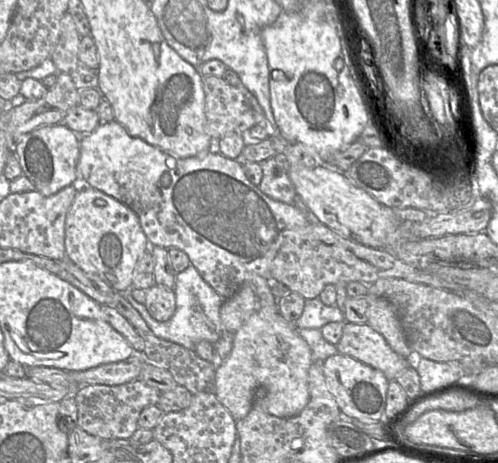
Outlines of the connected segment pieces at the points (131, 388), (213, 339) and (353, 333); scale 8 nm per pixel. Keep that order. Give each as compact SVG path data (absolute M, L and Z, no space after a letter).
M139 379L120 385L83 385L74 394L77 404L77 427L103 440L130 439L138 429L141 411L157 405L161 392Z
M192 264L185 270L175 274L173 289L175 292L176 308L172 317L165 322L159 322L152 318L145 305L136 301L129 292L125 293L125 297L139 312L156 337L174 342L189 350L193 350L194 346L202 340L206 340L214 345L222 335L220 319L220 308L224 301L222 297L203 280Z
M344 323L336 348L338 353L381 371L388 381L395 380L408 367L407 359L394 352L384 337L368 324Z

